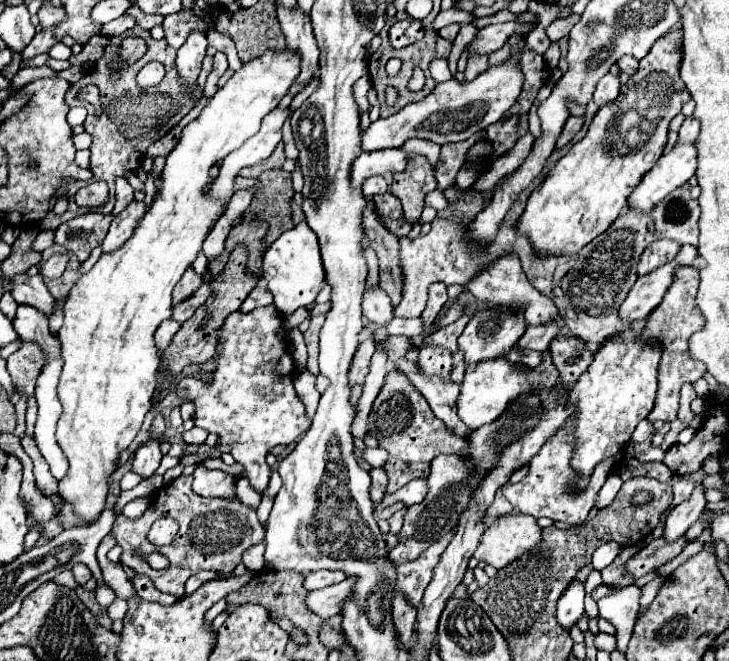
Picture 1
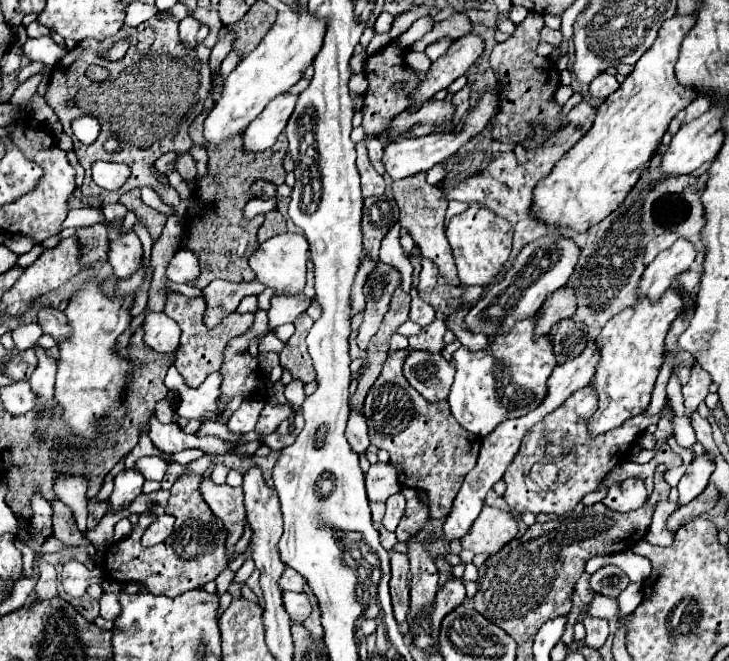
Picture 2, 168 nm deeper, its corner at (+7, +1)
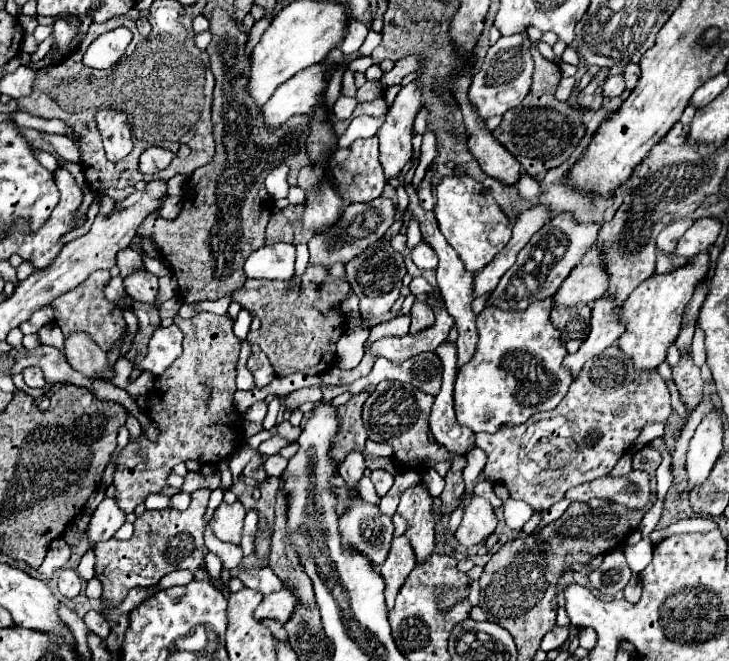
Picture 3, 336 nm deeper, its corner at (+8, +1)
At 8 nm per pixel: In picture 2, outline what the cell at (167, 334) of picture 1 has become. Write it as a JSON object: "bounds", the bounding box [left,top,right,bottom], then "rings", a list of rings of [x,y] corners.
{"bounds":[143,313,181,359],"rings":[[[147,313],[143,329],[145,329],[143,341],[153,351],[169,355],[173,359],[181,337],[179,325],[173,319],[169,319],[165,313]]]}

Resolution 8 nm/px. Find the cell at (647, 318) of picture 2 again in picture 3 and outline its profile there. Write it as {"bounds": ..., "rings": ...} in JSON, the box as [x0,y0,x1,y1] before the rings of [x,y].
{"bounds":[618,253,708,371],"rings":[[[700,253],[690,265],[682,269],[676,269],[666,275],[652,275],[648,281],[644,281],[644,285],[640,285],[640,289],[636,289],[636,293],[632,293],[632,297],[628,297],[628,301],[624,301],[618,319],[626,327],[626,331],[618,339],[618,347],[626,355],[630,355],[636,371],[652,371],[660,363],[664,363],[668,347],[678,337],[684,307],[688,305],[696,283],[704,279],[706,271],[708,255]]]}

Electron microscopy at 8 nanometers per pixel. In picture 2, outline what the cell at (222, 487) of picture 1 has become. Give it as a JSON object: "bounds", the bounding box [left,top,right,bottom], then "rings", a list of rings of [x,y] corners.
{"bounds":[201,477,245,547],"rings":[[[209,477],[201,481],[201,493],[213,515],[223,521],[225,531],[229,533],[227,545],[233,547],[245,529],[245,505],[243,489],[229,485],[215,485]]]}

